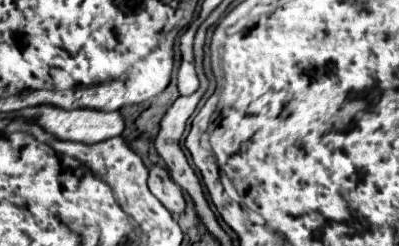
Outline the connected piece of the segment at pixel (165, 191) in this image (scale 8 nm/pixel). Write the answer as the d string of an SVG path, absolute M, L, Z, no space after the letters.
M153 166L149 170L149 190L171 214L185 214L185 196L181 188L169 178L169 172L165 168Z

